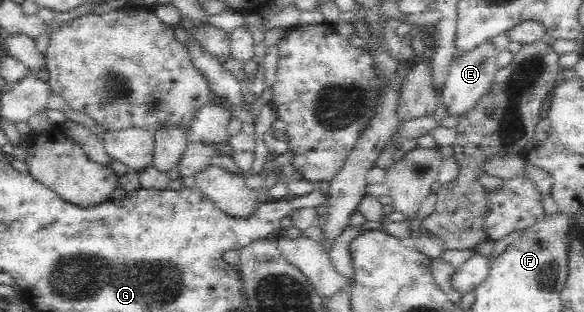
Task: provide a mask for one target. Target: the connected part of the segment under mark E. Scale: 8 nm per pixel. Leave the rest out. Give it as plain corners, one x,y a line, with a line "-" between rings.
502,33
453,55
444,86
441,88
442,103
446,105
450,114
464,116
464,112
482,98
488,87
493,84
494,75
499,69
497,65
498,53
508,50
509,43
507,35

